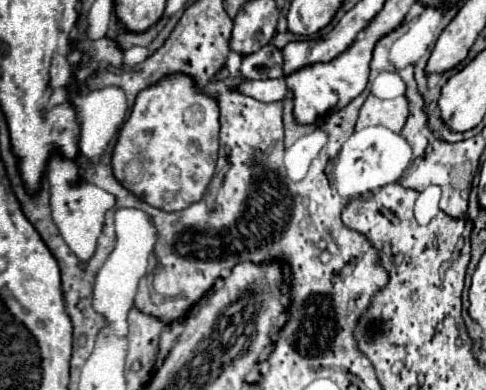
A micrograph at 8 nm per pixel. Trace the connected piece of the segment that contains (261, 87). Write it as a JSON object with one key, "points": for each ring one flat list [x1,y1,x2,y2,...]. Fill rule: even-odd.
{"points":[[284,78,278,80,246,80,238,84,238,92,260,100,260,102,278,102,284,100,288,86,284,82]]}

